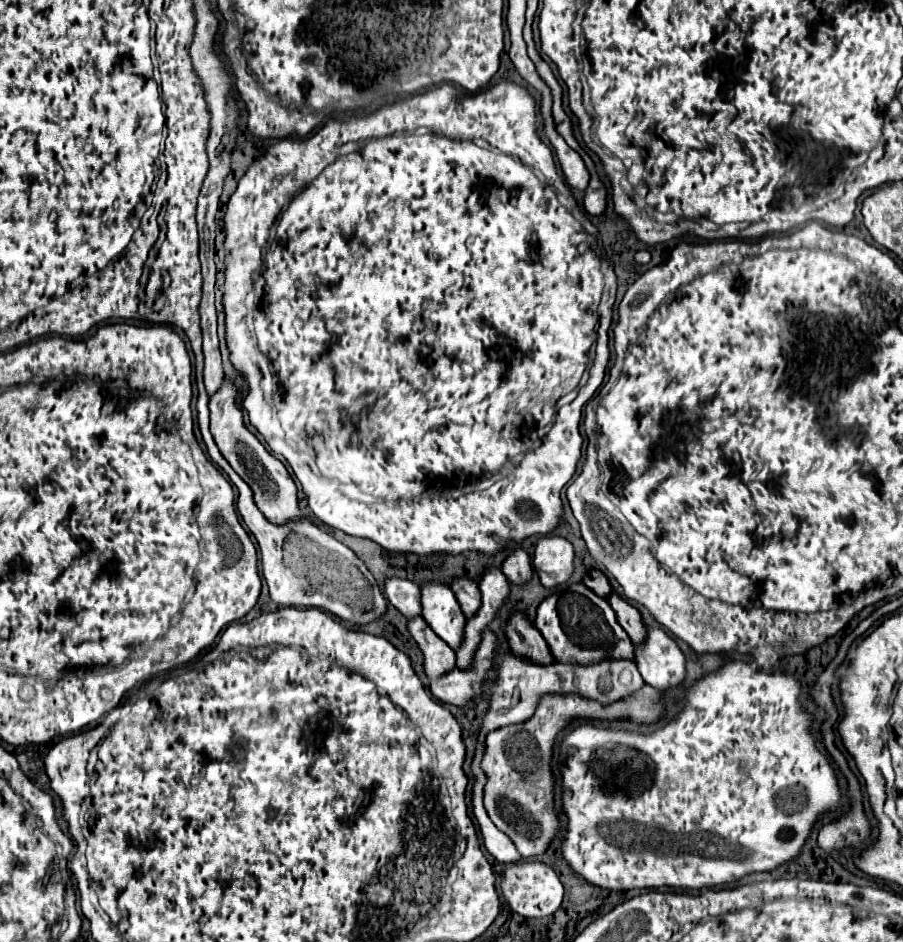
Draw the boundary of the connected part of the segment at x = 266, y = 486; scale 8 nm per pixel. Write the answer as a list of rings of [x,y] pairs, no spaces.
[[[224,382],[222,388],[210,398],[210,432],[222,452],[222,456],[232,464],[232,468],[248,482],[254,492],[256,506],[260,512],[270,518],[272,524],[286,524],[288,520],[300,520],[302,512],[298,508],[298,488],[290,478],[286,466],[272,456],[264,444],[244,426],[242,410],[236,404],[242,394],[242,388],[232,382]]]

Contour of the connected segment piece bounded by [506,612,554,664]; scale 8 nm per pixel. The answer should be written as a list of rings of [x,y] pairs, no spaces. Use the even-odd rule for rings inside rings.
[[[516,612],[508,626],[506,626],[506,636],[510,640],[510,648],[516,656],[528,658],[532,662],[540,662],[540,664],[548,664],[554,662],[548,644],[544,642],[544,638],[538,634],[538,630],[526,620],[526,616],[522,612]]]

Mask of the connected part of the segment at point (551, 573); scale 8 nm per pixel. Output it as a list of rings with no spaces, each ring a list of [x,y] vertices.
[[[544,536],[536,544],[532,564],[542,586],[556,588],[568,582],[574,572],[574,548],[562,536]]]

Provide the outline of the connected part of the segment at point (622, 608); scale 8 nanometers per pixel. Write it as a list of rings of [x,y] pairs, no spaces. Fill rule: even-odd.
[[[616,592],[608,598],[608,602],[610,602],[612,610],[616,612],[620,626],[628,632],[630,640],[632,640],[636,646],[638,646],[640,642],[644,642],[644,638],[648,638],[648,636],[646,636],[646,626],[644,626],[644,622],[642,622],[640,612],[638,612],[634,606],[630,606],[628,602],[624,602]]]

